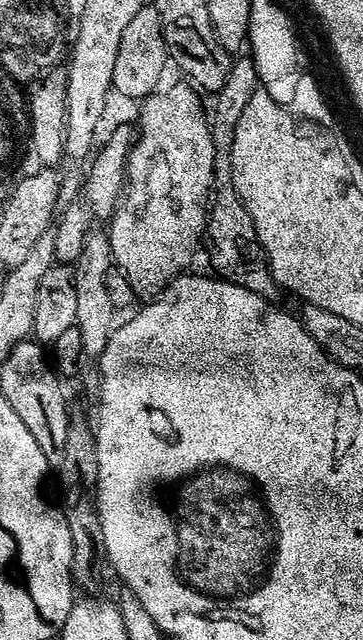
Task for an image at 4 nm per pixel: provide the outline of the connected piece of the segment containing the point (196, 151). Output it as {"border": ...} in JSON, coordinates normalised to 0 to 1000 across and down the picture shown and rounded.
{"border":[[[526,131],[515,134],[471,134],[452,144],[430,144],[408,147],[402,153],[391,155],[383,172],[383,197],[377,195],[377,220],[361,230],[361,241],[350,247],[350,277],[339,300],[328,313],[325,322],[317,323],[317,333],[300,342],[300,358],[295,359],[295,373],[306,383],[306,406],[322,417],[322,422],[353,434],[355,444],[364,445],[366,456],[375,467],[416,469],[430,459],[446,456],[455,448],[471,442],[474,438],[493,433],[518,420],[515,416],[526,409],[526,402],[537,397],[537,389],[551,389],[554,380],[565,372],[565,361],[570,358],[570,338],[576,333],[576,305],[587,297],[587,286],[592,283],[592,261],[598,248],[592,245],[592,227],[587,225],[587,213],[581,211],[581,194],[573,180],[565,177],[565,166],[548,161],[551,148],[543,145],[540,136]]]}

